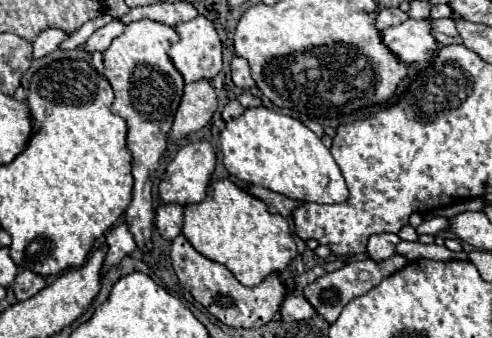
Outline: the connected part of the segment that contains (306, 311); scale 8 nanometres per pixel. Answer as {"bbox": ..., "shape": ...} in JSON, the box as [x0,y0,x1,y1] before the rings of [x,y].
{"bbox":[282,293,318,321],"shape":[[[292,293],[282,303],[282,321],[304,321],[312,319],[312,315],[318,315],[316,309],[304,299],[302,293]]]}

